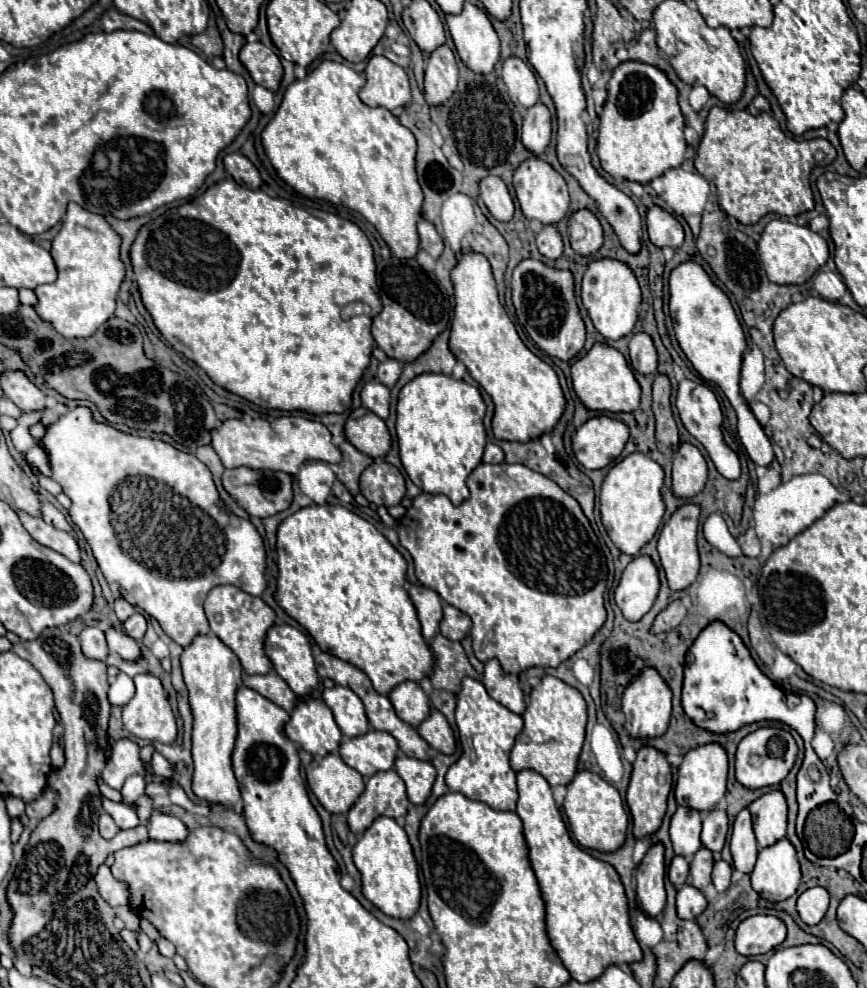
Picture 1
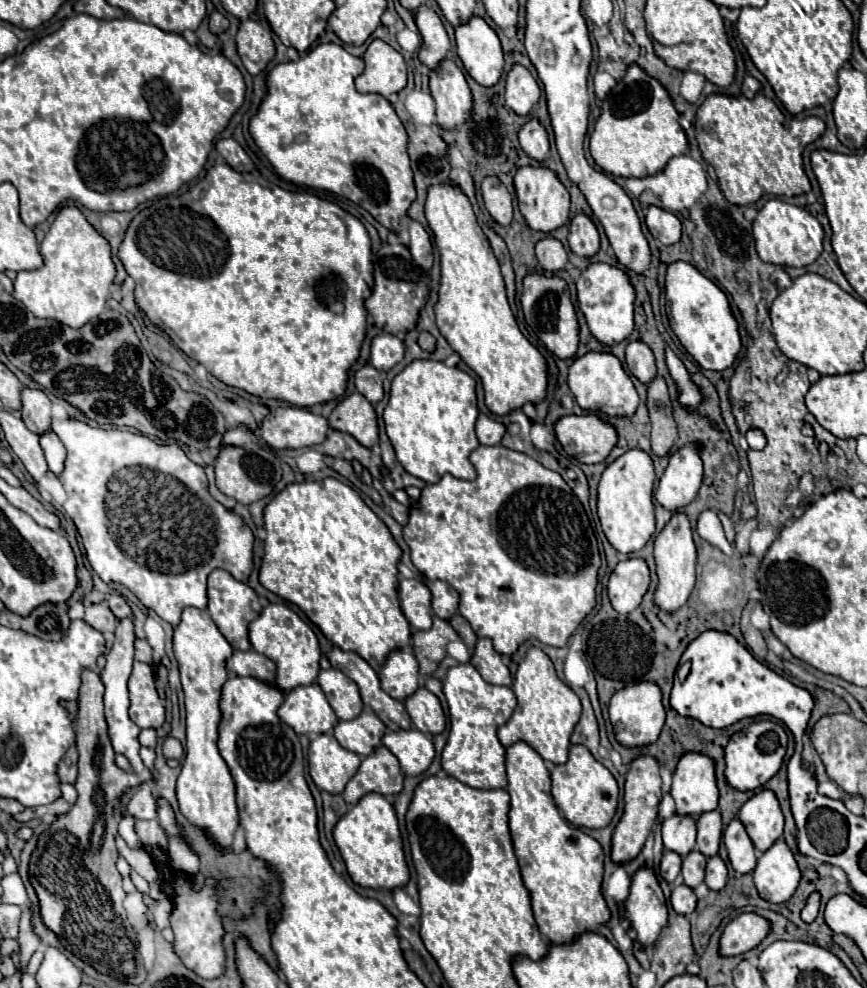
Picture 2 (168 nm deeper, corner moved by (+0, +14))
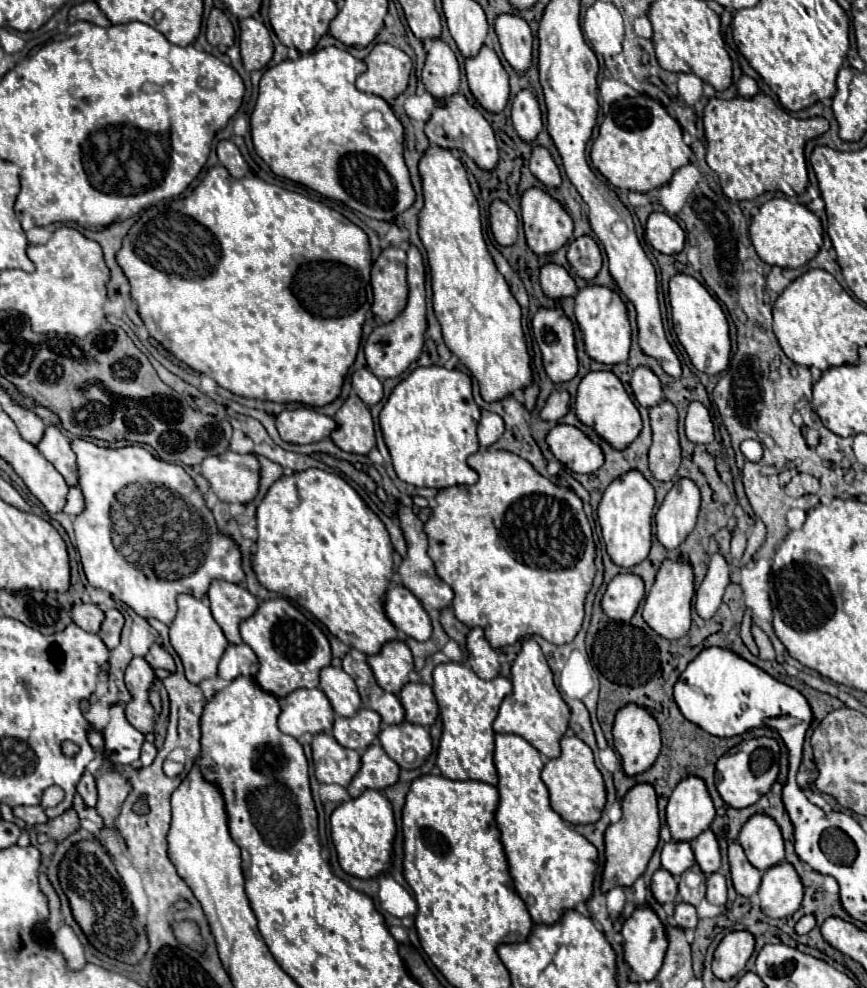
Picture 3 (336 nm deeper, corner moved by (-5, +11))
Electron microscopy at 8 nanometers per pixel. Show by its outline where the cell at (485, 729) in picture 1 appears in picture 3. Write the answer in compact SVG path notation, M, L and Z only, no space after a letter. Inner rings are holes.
M447 662L433 672L433 692L441 708L443 736L437 750L437 766L445 778L451 780L479 780L497 786L499 776L493 762L495 730L491 724L499 714L503 696L511 694L511 682L505 676L481 680L469 664Z

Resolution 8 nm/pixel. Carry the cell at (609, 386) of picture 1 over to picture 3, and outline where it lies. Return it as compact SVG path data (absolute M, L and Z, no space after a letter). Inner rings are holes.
M593 370L581 378L575 398L575 412L583 424L591 426L599 436L619 450L627 448L641 432L641 414L635 402L631 400L623 382L609 370Z

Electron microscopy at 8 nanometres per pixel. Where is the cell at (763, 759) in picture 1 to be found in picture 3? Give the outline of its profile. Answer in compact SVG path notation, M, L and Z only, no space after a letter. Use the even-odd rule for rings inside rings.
M759 736L751 740L743 740L741 744L727 750L715 768L715 782L721 798L733 808L745 808L755 804L763 794L771 790L779 776L779 742L769 736Z

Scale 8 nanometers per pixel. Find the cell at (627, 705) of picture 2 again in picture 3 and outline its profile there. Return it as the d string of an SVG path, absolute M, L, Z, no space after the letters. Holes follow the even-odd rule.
M625 704L615 714L613 742L623 760L625 774L635 776L645 772L659 754L659 724L647 708L639 708L639 704Z

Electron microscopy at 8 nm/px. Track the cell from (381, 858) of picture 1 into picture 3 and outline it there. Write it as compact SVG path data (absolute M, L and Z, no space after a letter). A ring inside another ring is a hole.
M365 790L357 800L347 800L331 814L331 838L337 848L341 868L357 878L377 878L391 866L395 842L395 816L391 802L377 790Z

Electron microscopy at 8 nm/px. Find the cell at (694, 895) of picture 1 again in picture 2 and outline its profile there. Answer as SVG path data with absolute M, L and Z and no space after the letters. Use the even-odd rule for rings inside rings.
M678 885L678 887L672 891L670 903L672 903L672 909L674 909L676 913L680 913L680 915L690 915L690 913L696 909L694 891L692 891L692 889L686 889L686 885Z

